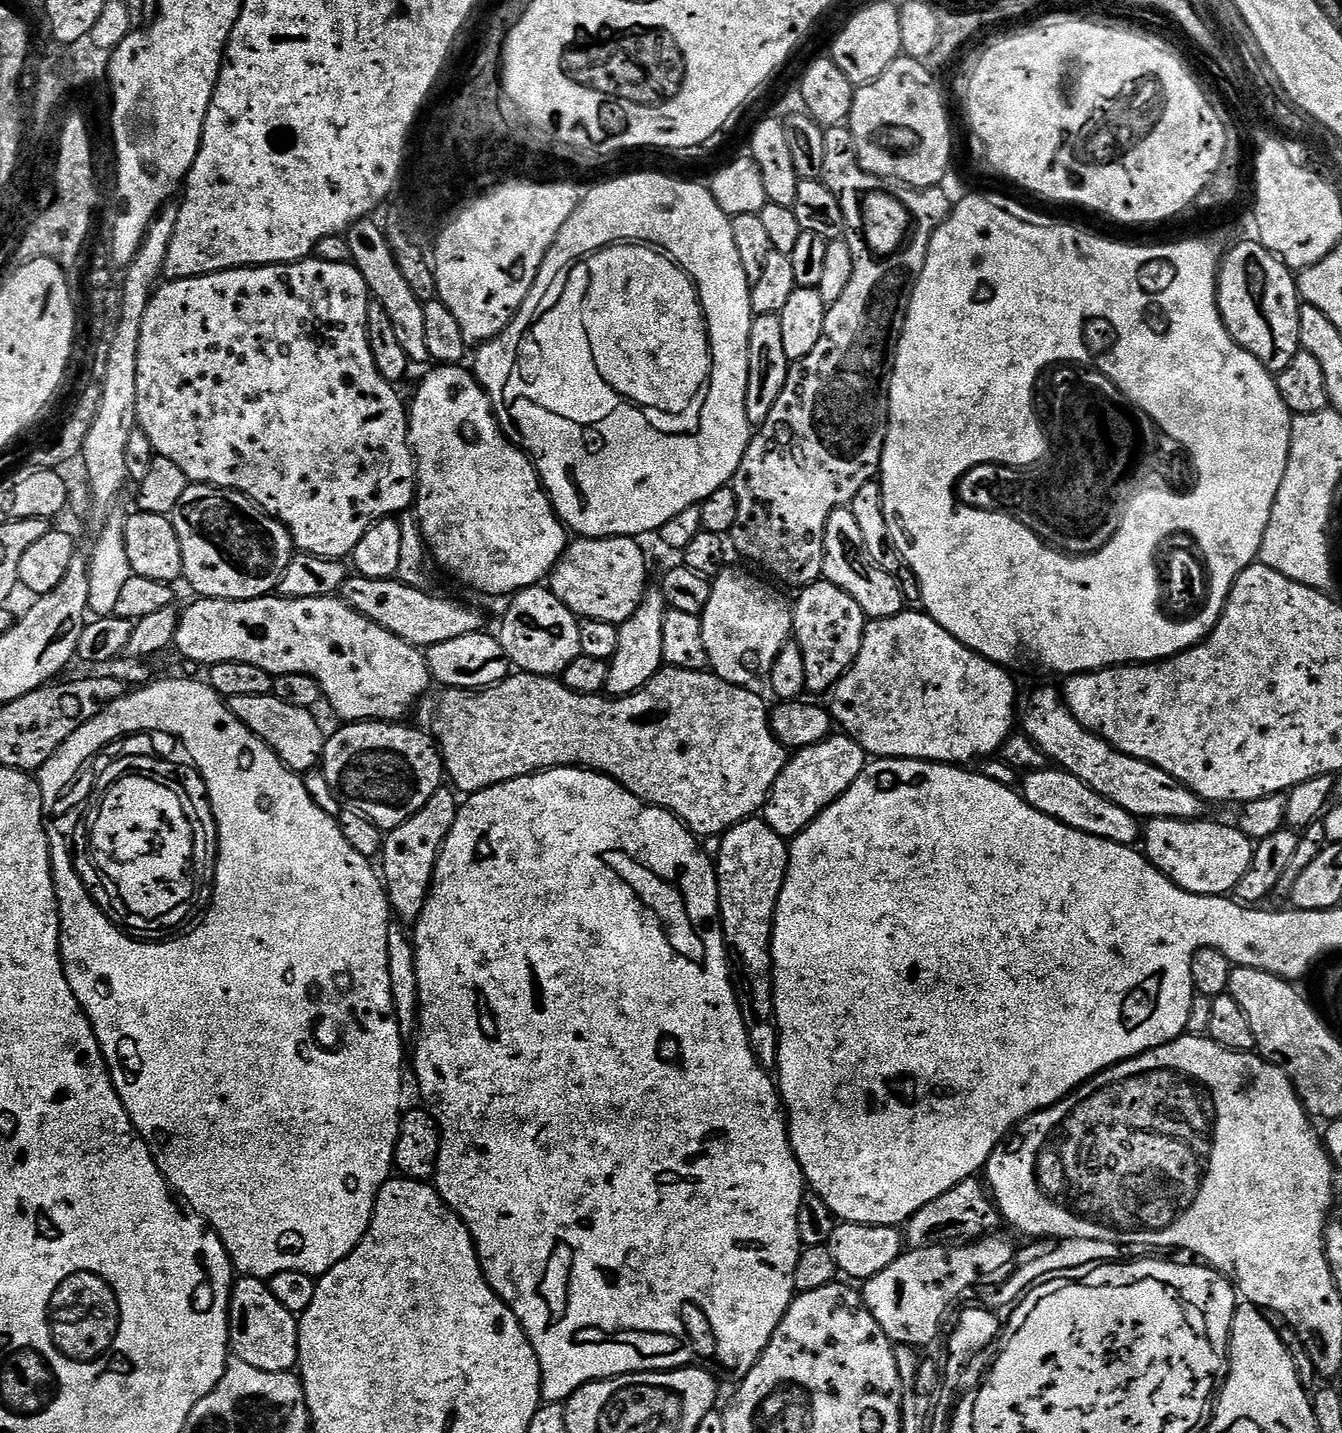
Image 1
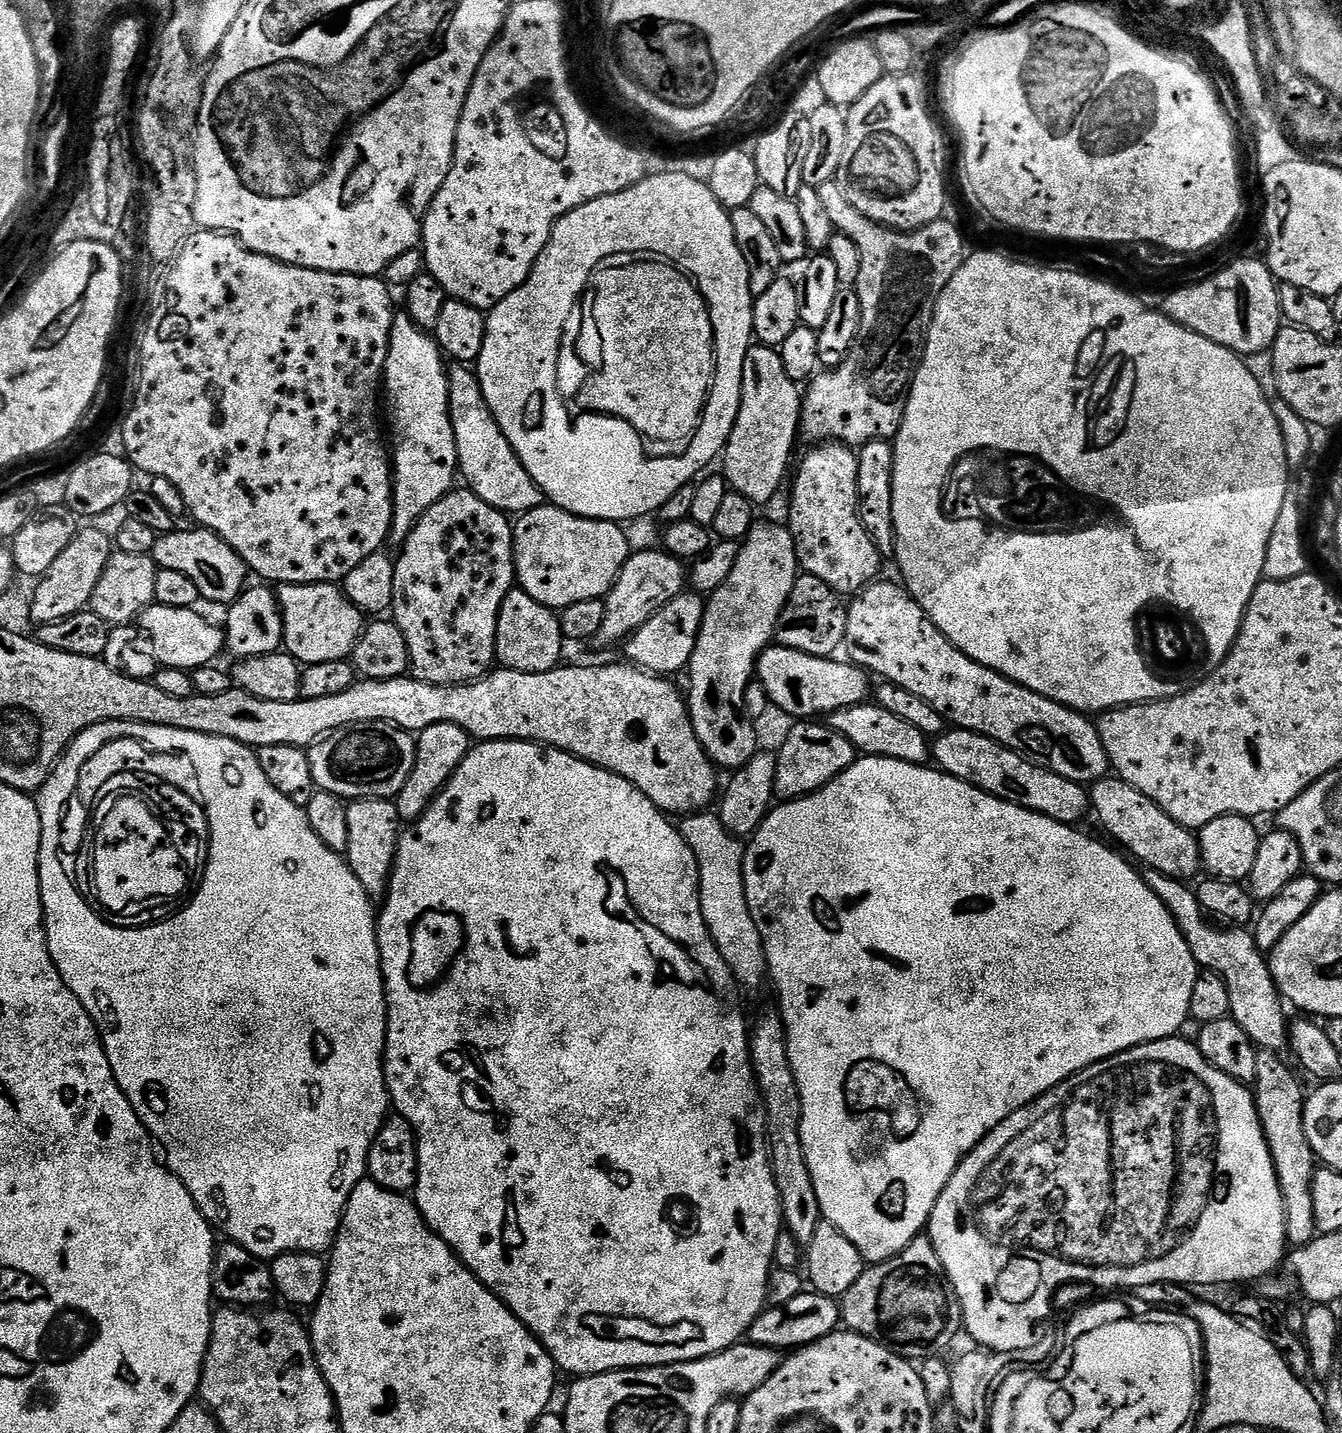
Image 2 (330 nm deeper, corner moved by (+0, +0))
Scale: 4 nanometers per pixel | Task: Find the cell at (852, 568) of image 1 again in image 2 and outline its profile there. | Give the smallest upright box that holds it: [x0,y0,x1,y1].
[786,442,882,594]

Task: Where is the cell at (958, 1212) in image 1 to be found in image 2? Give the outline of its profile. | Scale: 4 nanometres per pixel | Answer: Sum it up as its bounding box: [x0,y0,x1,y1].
[839,1234,966,1362]

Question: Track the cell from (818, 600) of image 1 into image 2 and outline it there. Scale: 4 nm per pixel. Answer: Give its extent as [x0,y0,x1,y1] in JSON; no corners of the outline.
[775,574,848,657]

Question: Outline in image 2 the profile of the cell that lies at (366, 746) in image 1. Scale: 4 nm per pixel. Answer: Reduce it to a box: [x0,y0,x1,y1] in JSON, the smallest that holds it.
[307,724,416,802]

